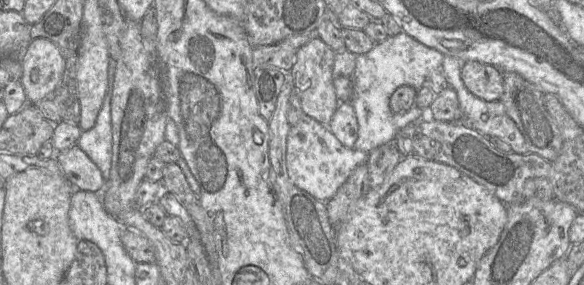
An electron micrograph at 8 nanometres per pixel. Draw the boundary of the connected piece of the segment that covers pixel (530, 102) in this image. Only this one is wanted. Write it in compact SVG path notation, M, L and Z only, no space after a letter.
M503 72L503 81L504 91L499 101L504 104L507 115L515 122L522 133L529 148L529 153L535 153L553 162L560 155L563 138L555 120L545 107L543 100L545 94L515 72Z

